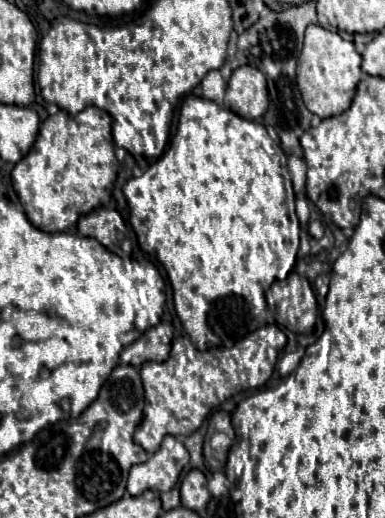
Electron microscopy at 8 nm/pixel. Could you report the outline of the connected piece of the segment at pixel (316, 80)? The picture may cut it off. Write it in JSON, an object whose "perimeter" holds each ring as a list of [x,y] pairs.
{"perimeter":[[[310,25],[306,29],[304,47],[296,67],[296,83],[306,107],[320,119],[344,113],[354,99],[356,85],[362,75],[360,61],[362,57],[352,41],[342,39],[336,31],[328,31],[320,25]]]}

